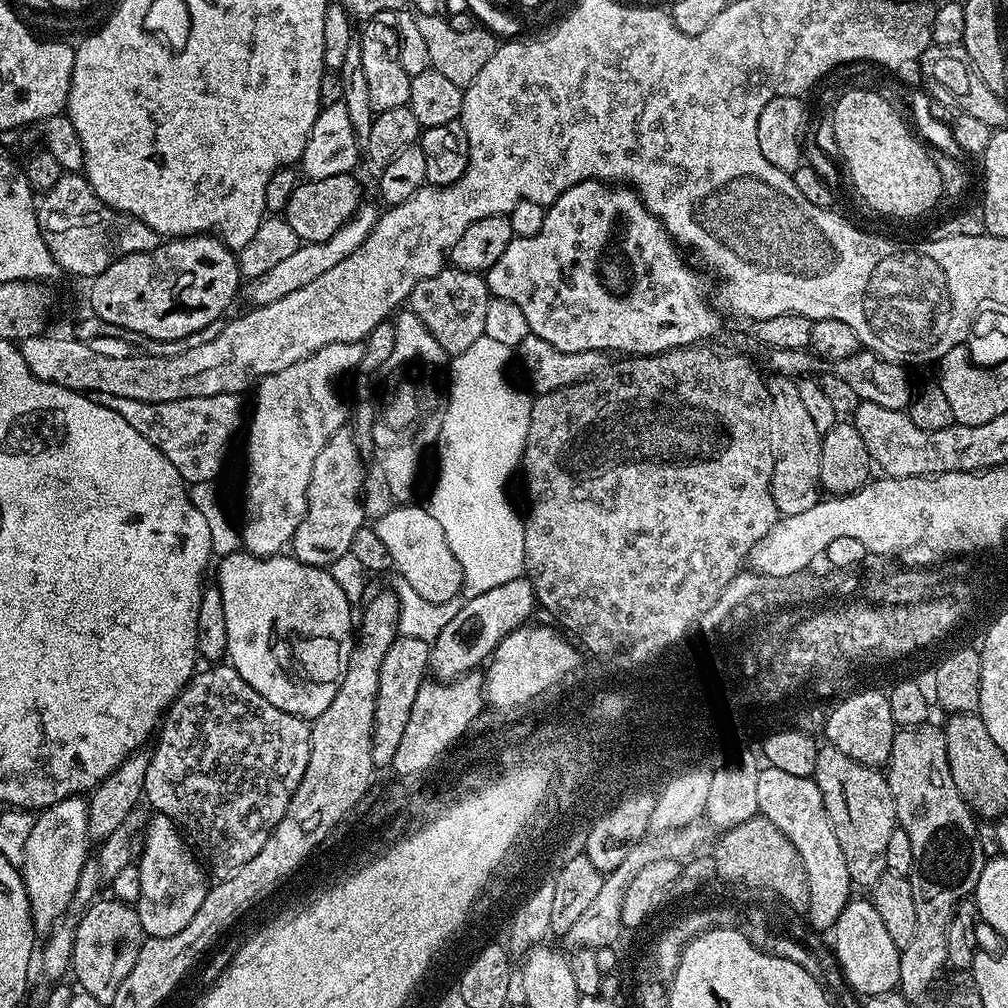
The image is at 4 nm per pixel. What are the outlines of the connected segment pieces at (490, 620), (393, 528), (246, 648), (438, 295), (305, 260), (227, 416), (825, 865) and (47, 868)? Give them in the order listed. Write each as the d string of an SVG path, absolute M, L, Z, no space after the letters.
M523 575L502 586L494 586L494 590L486 590L486 594L467 597L463 602L465 604L453 611L450 622L442 626L438 638L430 644L428 666L431 675L441 682L457 680L477 671L491 657L502 638L529 623L533 619L532 611L538 608L532 582Z
M408 502L403 506L392 506L374 521L378 538L390 550L392 568L400 571L399 579L403 583L414 586L414 591L422 594L426 602L431 604L452 604L455 596L462 592L464 575L460 569L458 558L450 550L446 542L446 534L442 534L442 526L428 512L427 507L415 508L415 503Z
M241 550L231 552L219 563L220 569L216 572L214 584L220 589L222 608L226 613L227 659L232 667L238 670L238 674L242 674L242 678L246 678L246 682L250 682L250 686L254 686L254 690L258 690L258 694L262 694L262 698L266 698L266 702L271 702L274 706L278 706L278 710L286 710L286 714L294 714L302 720L309 722L315 720L318 714L322 714L322 710L326 710L326 706L330 706L330 702L334 702L334 694L338 694L338 690L342 686L342 678L346 678L346 666L350 662L350 654L354 647L354 616L352 620L354 605L346 598L346 594L342 594L342 586L338 586L338 582L334 582L328 568L310 566L306 562L297 560L291 554L254 556L247 550Z
M445 266L434 278L426 278L414 286L410 297L410 310L426 322L426 330L440 343L445 353L466 350L484 335L486 306L490 299L488 281L481 273L458 270Z
M368 202L361 203L358 211L352 215L352 220L346 222L346 226L342 226L342 230L338 230L333 236L326 238L326 242L301 243L300 248L294 250L294 254L290 254L290 258L285 258L281 264L275 265L274 270L266 270L266 274L258 274L258 278L247 281L242 288L243 295L248 295L247 303L261 308L270 302L278 302L278 298L286 298L286 294L294 294L294 290L302 290L302 286L314 282L314 278L326 274L326 270L338 266L338 262L350 258L350 254L354 254L354 250L358 250L358 246L362 246L362 242L366 242L366 238L376 226L377 219L378 208Z
M101 392L91 393L91 398L94 402L98 402L98 406L106 406L106 410L114 410L114 414L122 414L122 418L126 418L126 422L130 422L130 426L134 426L134 430L138 430L138 434L142 434L142 438L146 438L146 442L150 442L155 448L162 450L162 454L166 454L166 458L170 458L170 462L174 462L178 474L189 485L217 479L216 475L224 468L228 447L231 446L236 431L239 428L241 431L246 420L246 408L244 412L244 404L240 401L243 399L234 392L191 396L170 402L142 402L134 398L118 398L114 394L102 394Z
M764 766L756 773L756 797L759 815L768 818L793 843L801 856L809 888L807 918L812 919L816 928L831 929L848 903L848 891L853 891L854 885L815 779Z
M83 795L71 796L54 806L43 809L36 816L34 830L30 830L30 838L26 842L26 854L22 865L22 875L26 892L30 898L30 910L32 911L32 924L37 933L48 934L65 919L68 907L73 907L76 899L76 887L78 878L82 874L84 864L90 858L88 852L90 837L88 835L88 801Z

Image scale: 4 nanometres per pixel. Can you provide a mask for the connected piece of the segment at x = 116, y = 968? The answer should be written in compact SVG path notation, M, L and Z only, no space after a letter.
M97 898L83 909L80 922L75 925L76 934L72 951L71 975L76 975L79 987L90 998L98 998L105 1006L114 1002L114 994L118 994L118 986L130 974L138 959L138 950L142 950L146 939L144 927L140 921L140 913L133 905L115 898Z

